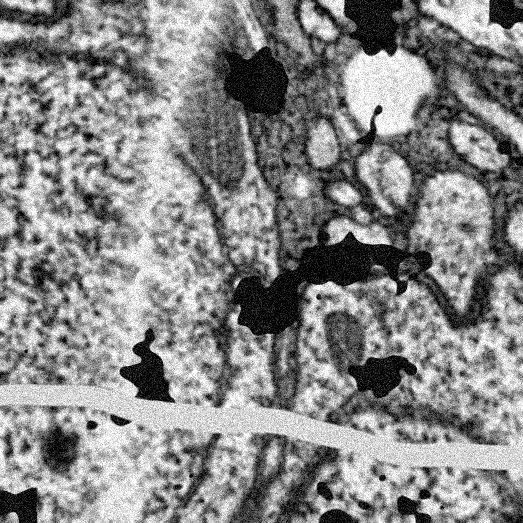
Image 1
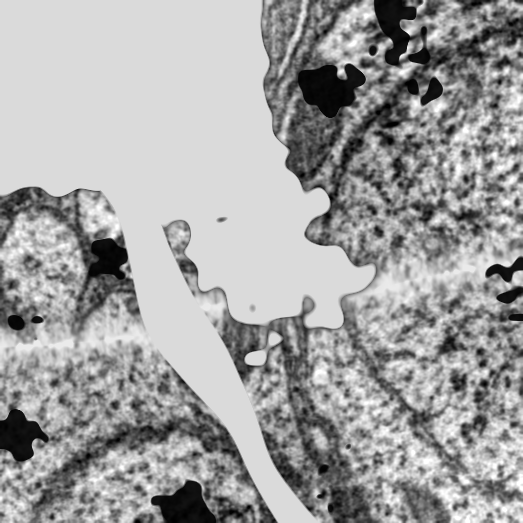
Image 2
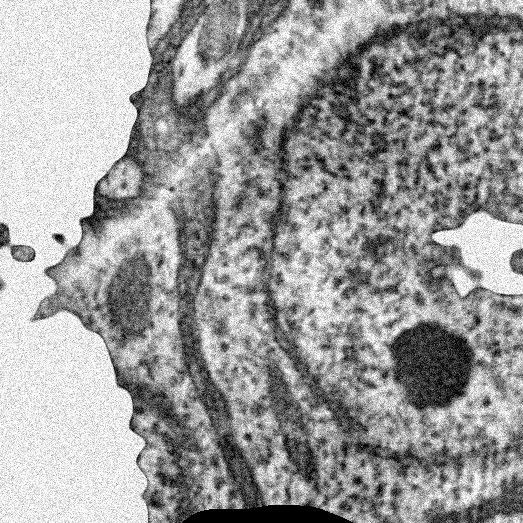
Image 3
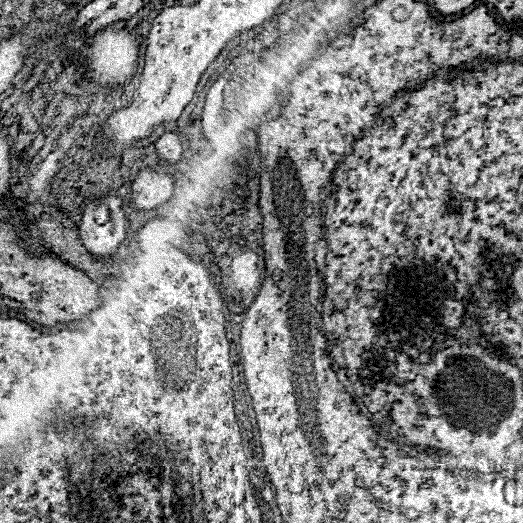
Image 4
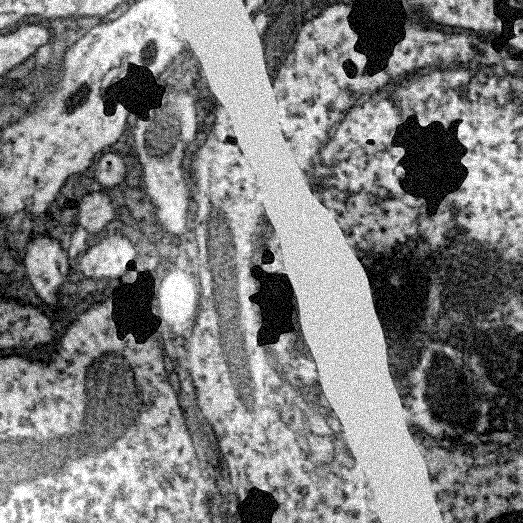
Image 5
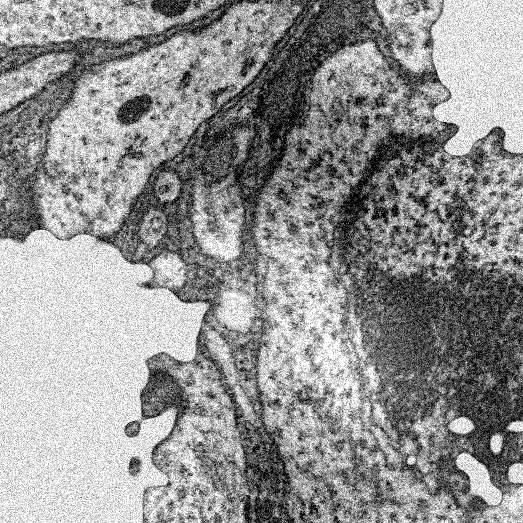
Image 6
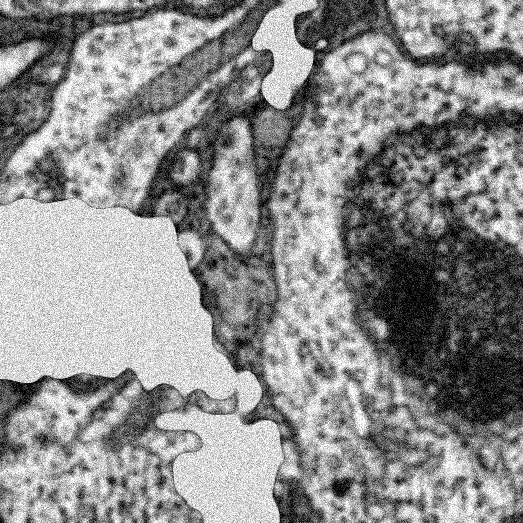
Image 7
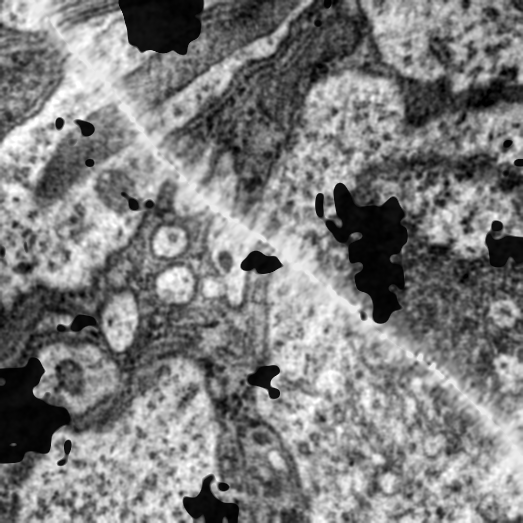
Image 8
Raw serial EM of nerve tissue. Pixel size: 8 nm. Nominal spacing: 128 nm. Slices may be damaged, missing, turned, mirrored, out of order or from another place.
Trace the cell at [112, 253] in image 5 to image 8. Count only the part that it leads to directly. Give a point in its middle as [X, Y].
[175, 286]

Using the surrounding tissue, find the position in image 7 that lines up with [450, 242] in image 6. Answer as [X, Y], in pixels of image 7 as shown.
[459, 217]

